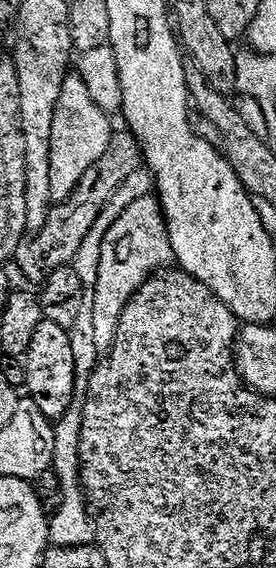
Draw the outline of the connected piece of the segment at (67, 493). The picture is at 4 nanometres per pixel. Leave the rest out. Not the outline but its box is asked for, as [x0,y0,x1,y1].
[49,403,97,549]

